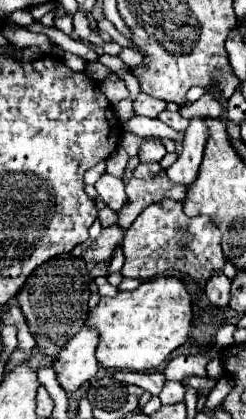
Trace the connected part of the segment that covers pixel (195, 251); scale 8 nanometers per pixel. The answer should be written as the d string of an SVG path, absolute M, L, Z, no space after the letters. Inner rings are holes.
M163 198L161 202L149 204L129 226L123 238L125 264L121 268L123 276L151 280L165 274L191 276L199 284L205 284L211 272L223 268L221 234L219 228L207 216L189 218L183 214L183 204Z

